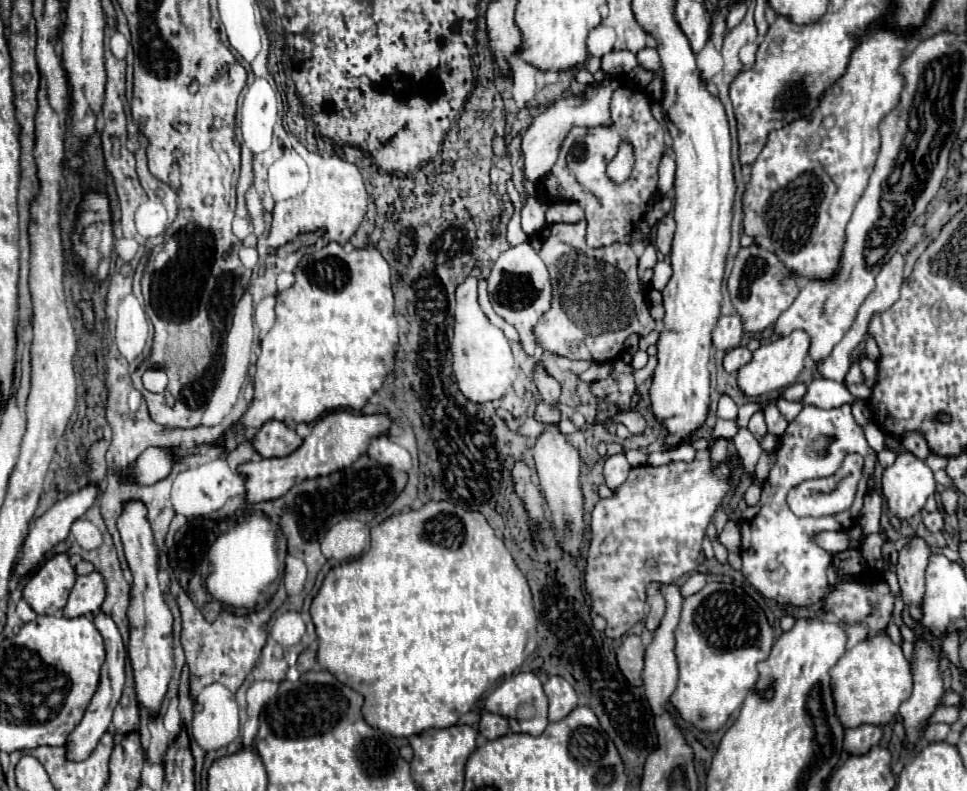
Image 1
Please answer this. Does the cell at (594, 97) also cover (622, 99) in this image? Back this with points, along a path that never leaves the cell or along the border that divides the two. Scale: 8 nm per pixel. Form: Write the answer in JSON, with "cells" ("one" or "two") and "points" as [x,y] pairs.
{"cells":"two","points":[[584,128],[595,128],[596,126],[612,123],[610,102],[613,91],[622,82]]}

